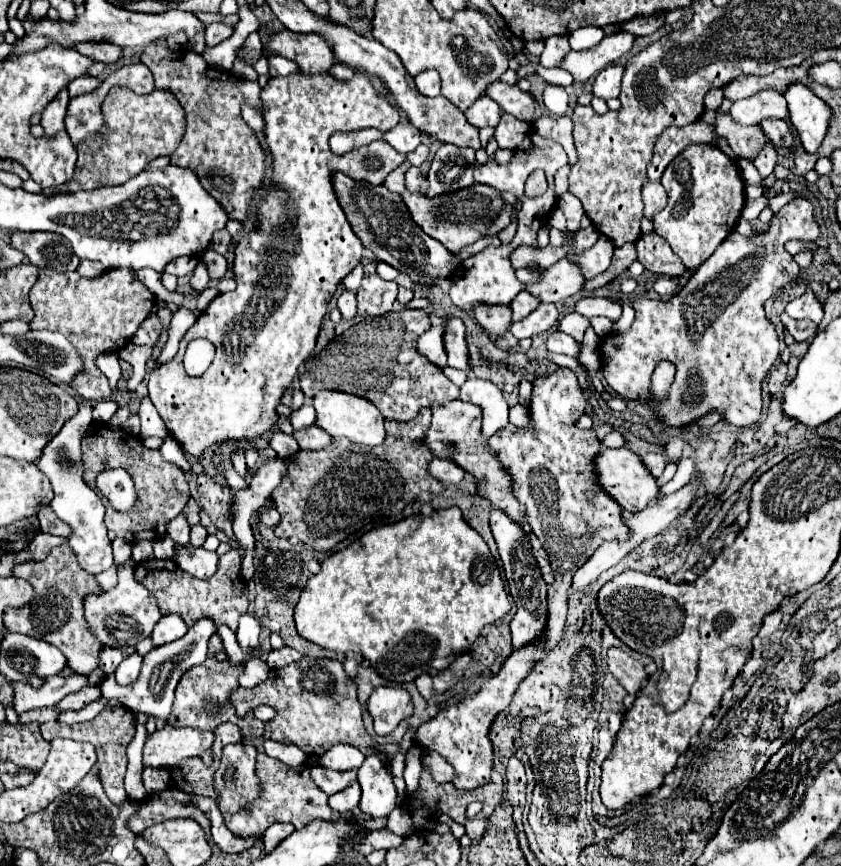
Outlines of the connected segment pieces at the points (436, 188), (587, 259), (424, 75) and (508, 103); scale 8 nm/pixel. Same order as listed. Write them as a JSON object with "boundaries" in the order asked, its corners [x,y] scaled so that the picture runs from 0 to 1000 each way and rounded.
{"boundaries":[[[[526,167],[511,191],[509,197],[509,227],[535,223],[540,218],[559,216],[564,211],[561,197],[566,191],[564,172],[559,170],[542,170],[542,167]]],[[[718,274],[718,276],[711,276],[706,281],[706,285],[702,285],[697,292],[692,292],[692,297],[678,297],[675,294],[675,299],[692,306],[694,320],[702,323],[723,311],[725,299],[728,299],[728,290],[730,290],[730,283],[725,281],[723,274]]],[[[502,82],[502,84],[497,84],[497,87],[492,89],[492,94],[495,94],[495,100],[499,103],[502,110],[507,110],[507,112],[523,110],[526,98],[523,98],[523,87],[521,87],[521,82]]],[[[590,94],[587,98],[583,98],[583,103],[578,103],[578,110],[583,110],[587,117],[592,117],[592,121],[597,121],[597,128],[616,135],[618,140],[625,140],[625,142],[633,140],[637,117],[635,117],[633,107],[621,105],[616,98],[604,98],[604,96]]]]}

